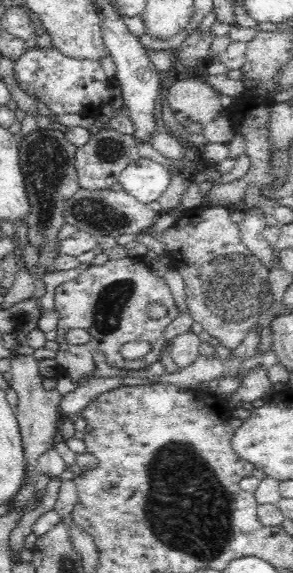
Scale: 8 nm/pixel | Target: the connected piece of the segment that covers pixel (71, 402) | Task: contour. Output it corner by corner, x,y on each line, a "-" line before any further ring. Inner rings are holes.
117,375
115,377
89,378
84,383
78,384
73,391
66,393
62,397
58,406
61,417
73,415
77,411
81,411
98,394
117,389
121,385
121,379
123,379
123,376
119,377

